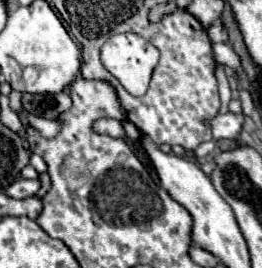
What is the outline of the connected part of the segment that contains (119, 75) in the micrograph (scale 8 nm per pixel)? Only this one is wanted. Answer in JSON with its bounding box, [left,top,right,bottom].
[100,33,158,95]

